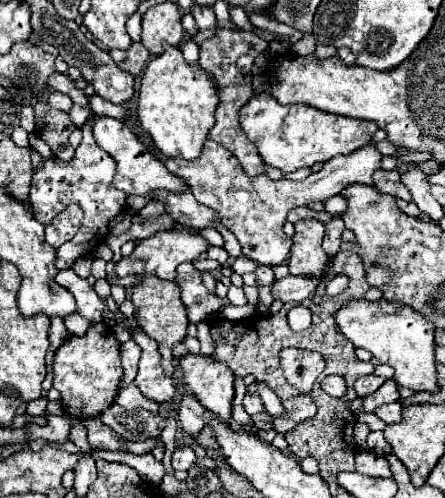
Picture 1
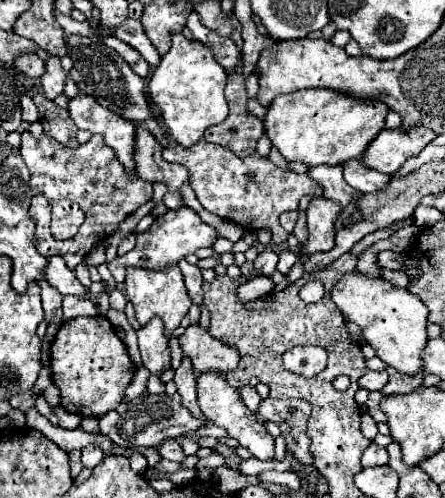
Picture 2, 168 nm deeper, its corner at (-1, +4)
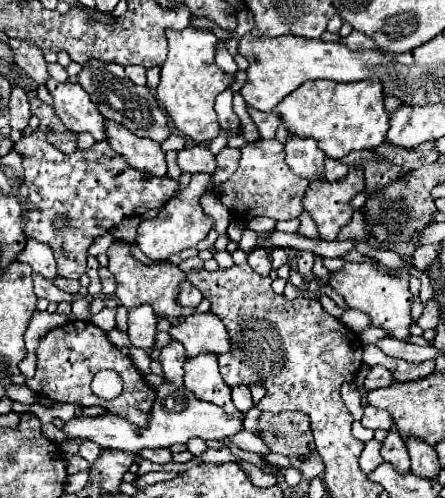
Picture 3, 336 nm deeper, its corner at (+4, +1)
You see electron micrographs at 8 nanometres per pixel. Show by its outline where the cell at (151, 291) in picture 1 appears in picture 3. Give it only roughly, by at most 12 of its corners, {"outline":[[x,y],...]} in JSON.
{"outline":[[130,243],[108,249],[108,269],[124,307],[152,305],[180,317],[178,283],[172,263],[144,265]]}

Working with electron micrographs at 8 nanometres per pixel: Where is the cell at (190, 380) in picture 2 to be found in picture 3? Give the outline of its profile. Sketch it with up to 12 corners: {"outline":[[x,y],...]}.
{"outline":[[178,341],[162,351],[164,377],[184,385],[186,353]]}

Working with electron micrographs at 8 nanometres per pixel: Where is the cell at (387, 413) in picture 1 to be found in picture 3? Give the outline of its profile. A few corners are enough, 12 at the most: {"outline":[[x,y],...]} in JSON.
{"outline":[[364,405],[362,425],[392,429],[392,417],[372,405]]}

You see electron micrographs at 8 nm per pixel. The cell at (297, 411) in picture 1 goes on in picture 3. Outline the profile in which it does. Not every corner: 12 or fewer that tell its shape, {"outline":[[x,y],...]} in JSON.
{"outline":[[266,411],[258,433],[310,481],[322,473],[310,421],[300,411]]}

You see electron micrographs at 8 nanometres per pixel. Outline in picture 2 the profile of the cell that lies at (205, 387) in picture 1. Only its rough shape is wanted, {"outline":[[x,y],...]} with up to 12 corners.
{"outline":[[199,324],[179,338],[195,374],[225,374],[239,364],[233,346]]}

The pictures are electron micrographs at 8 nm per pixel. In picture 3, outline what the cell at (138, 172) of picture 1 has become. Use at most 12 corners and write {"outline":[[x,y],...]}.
{"outline":[[80,85],[46,87],[72,133],[106,141],[106,121]]}

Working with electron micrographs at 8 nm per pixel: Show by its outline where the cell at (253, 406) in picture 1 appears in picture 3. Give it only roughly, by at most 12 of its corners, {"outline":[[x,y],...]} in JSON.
{"outline":[[232,387],[232,401],[240,411],[254,403],[248,387]]}

